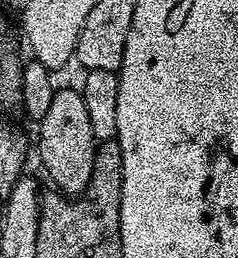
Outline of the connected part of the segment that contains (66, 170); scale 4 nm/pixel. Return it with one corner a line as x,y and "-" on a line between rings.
57,88
51,100
51,106
44,118
38,123
40,129
40,161
48,172
48,177
53,181
55,188
65,195
80,195
87,189
96,158
97,139
94,130
90,127
90,114
86,112
86,103
82,99
79,88

